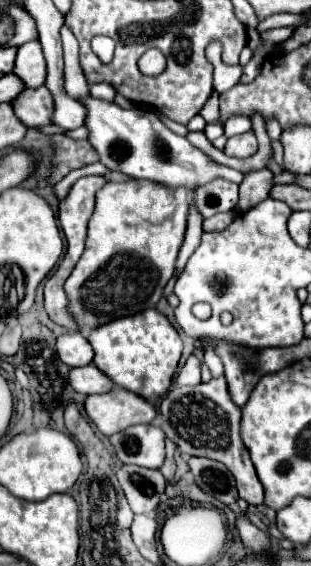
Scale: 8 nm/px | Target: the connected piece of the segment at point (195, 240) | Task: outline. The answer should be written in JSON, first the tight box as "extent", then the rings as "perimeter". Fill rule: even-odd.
{"extent":[176,210,202,274],"perimeter":[[[190,210],[186,240],[184,240],[184,244],[182,244],[182,248],[180,248],[180,256],[178,256],[178,260],[176,260],[176,274],[182,272],[182,268],[186,266],[186,260],[188,260],[190,254],[198,248],[200,236],[202,236],[202,220],[198,220],[198,212]]]}

